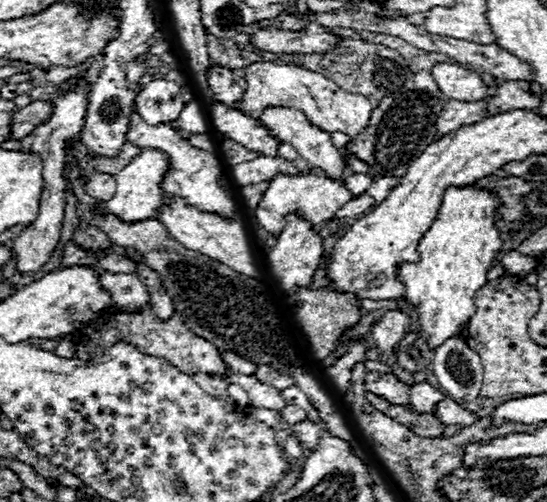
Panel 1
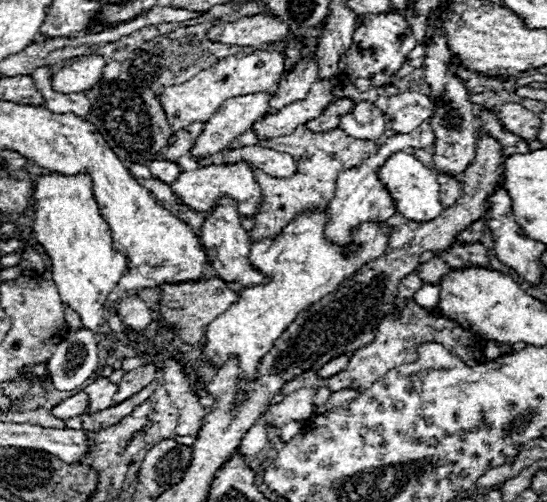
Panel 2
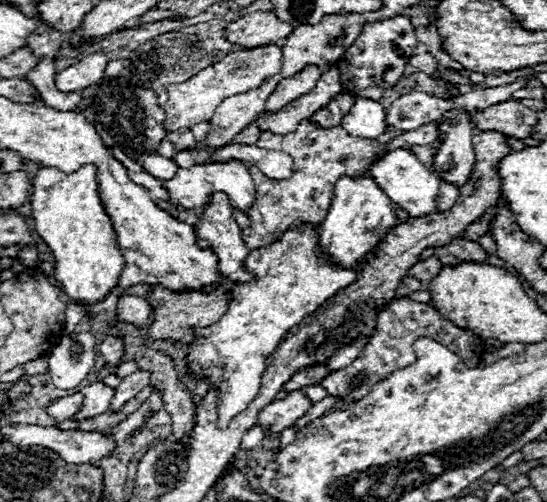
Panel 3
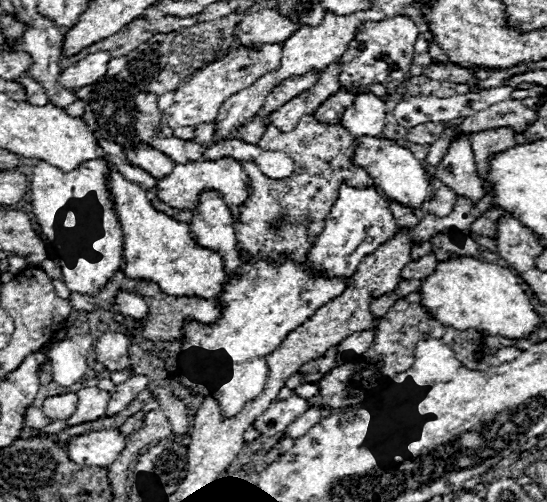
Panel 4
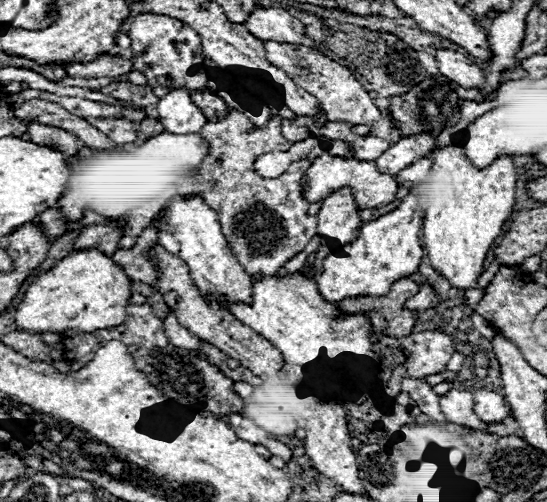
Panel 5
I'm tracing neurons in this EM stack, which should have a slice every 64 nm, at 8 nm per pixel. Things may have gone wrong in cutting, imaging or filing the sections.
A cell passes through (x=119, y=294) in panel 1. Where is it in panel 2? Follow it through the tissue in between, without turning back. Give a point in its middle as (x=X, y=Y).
(x=428, y=296)

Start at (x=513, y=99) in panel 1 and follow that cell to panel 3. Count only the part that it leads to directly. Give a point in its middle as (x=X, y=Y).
(x=19, y=91)

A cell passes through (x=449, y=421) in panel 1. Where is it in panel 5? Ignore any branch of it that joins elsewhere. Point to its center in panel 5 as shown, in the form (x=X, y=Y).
(x=491, y=408)

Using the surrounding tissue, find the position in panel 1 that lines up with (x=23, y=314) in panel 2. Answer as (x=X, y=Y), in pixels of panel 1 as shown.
(x=512, y=320)

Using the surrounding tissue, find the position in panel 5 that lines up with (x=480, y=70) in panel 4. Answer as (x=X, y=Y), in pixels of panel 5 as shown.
(x=66, y=70)

